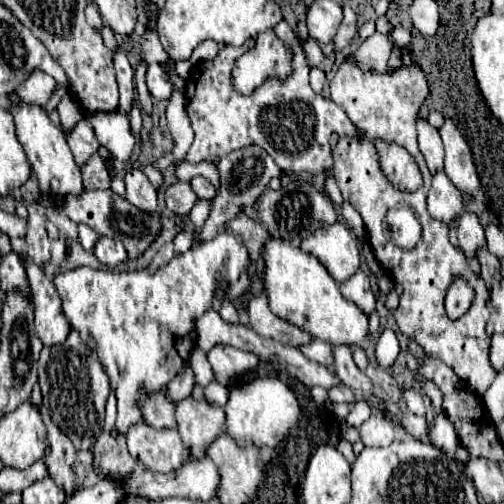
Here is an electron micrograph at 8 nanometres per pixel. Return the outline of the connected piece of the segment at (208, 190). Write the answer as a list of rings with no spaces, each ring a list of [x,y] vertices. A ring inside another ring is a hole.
[[[194,177],[190,185],[192,191],[198,195],[198,199],[212,199],[216,195],[216,187],[206,177]]]

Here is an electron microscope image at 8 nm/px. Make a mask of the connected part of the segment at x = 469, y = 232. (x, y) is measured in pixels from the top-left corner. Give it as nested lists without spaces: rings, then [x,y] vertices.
[[[464,213],[458,223],[454,223],[454,229],[458,233],[458,241],[466,257],[474,257],[476,249],[484,247],[484,229],[476,213]]]

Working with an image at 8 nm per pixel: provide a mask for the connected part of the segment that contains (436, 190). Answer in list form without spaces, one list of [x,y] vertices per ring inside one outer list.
[[[440,171],[432,179],[432,187],[428,193],[428,213],[444,223],[450,223],[458,213],[462,213],[462,197],[460,191],[450,183],[450,179]]]

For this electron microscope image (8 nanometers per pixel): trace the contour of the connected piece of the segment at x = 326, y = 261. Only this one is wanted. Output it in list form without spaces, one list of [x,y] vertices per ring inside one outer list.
[[[342,221],[316,229],[312,237],[300,243],[300,249],[318,257],[318,261],[338,283],[352,277],[360,267],[358,239]]]

